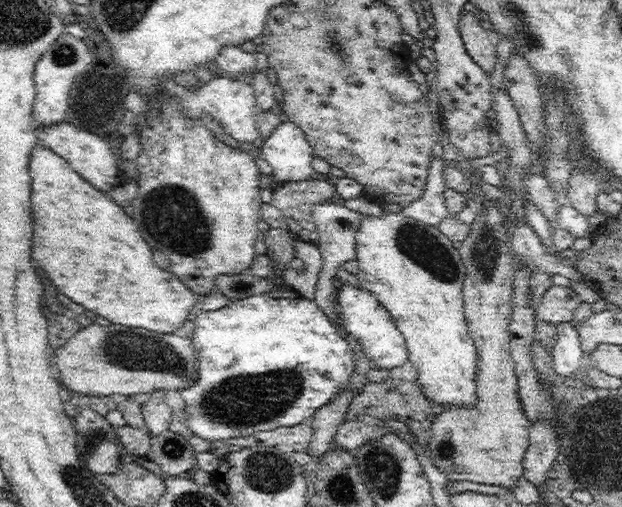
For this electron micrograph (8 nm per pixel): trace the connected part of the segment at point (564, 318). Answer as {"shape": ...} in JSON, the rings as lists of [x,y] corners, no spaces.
{"shape":[[[554,284],[543,294],[536,308],[536,318],[543,322],[560,325],[573,320],[575,309],[582,300],[571,286],[555,286]]]}

